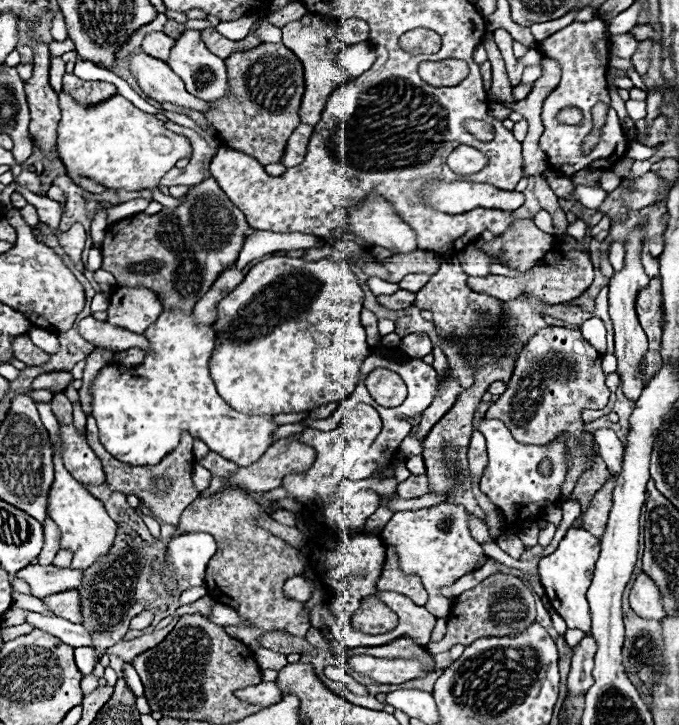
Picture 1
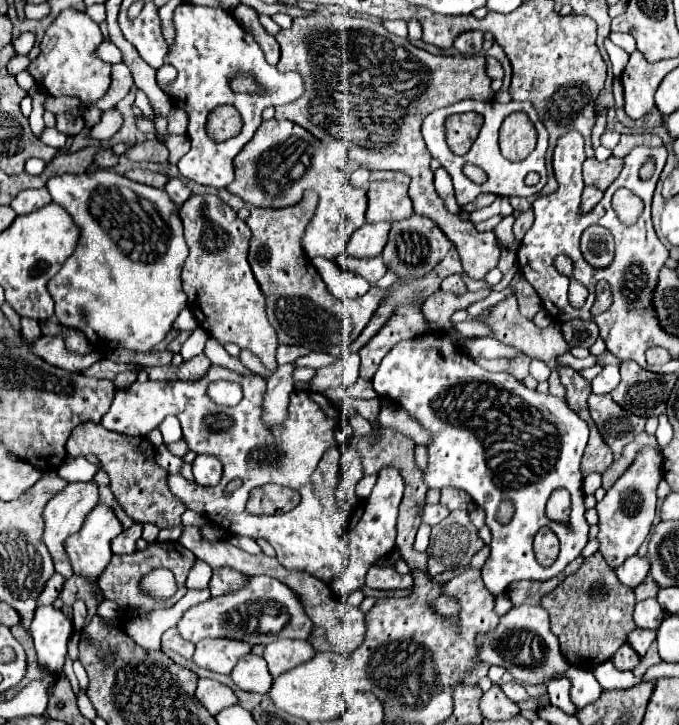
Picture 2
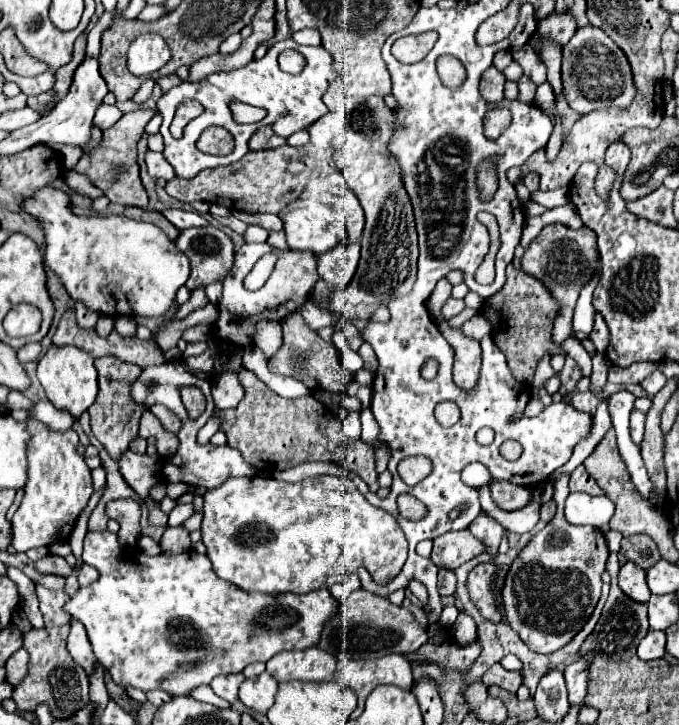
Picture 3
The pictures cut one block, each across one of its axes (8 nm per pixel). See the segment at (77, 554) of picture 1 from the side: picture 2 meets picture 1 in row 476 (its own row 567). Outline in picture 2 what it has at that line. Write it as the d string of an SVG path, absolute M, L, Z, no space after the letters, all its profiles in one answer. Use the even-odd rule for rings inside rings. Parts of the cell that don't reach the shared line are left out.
M72 482L62 492L58 492L44 508L44 520L46 520L44 544L48 546L48 550L52 554L56 572L62 574L64 578L70 578L74 574L74 570L70 566L70 558L68 558L66 548L64 548L64 538L68 538L70 534L76 534L82 528L82 522L86 520L86 514L96 504L98 504L98 486L94 482Z

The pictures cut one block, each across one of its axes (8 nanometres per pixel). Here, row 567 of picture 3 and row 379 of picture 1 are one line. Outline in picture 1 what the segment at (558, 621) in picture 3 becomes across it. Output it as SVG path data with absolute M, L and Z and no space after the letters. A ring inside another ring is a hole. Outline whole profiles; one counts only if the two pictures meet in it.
M548 326L528 340L524 350L520 352L506 392L486 412L486 418L502 420L510 428L512 436L522 444L544 446L564 432L570 434L570 440L567 441L570 470L560 492L562 500L572 494L574 484L578 482L582 472L591 467L591 455L597 455L594 440L593 450L586 453L583 447L578 445L578 438L585 432L582 410L604 408L610 396L610 390L604 384L604 372L600 364L600 352L596 352L596 348L588 344L580 330Z

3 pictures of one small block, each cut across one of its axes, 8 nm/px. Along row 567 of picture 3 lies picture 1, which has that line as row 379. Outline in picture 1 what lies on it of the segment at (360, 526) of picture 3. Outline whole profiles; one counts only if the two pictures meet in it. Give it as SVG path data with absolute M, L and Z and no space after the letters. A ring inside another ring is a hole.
M274 256L270 260L264 260L260 264L256 264L246 278L228 294L218 302L216 308L216 320L212 324L212 328L216 330L216 344L208 362L208 370L210 376L216 384L218 394L238 412L242 414L290 414L290 412L310 412L318 406L330 404L330 402L340 402L346 400L354 388L360 382L360 366L368 354L368 344L366 344L366 332L360 324L360 310L362 310L362 290L360 284L354 276L354 272L350 270L348 262L336 262L336 260L318 260L318 262L306 262L302 258L288 258L288 256ZM376 368L370 374L366 374L364 384L366 384L370 396L380 406L386 406L386 408L398 406L406 398L406 384L402 382L400 374L396 374L392 370Z

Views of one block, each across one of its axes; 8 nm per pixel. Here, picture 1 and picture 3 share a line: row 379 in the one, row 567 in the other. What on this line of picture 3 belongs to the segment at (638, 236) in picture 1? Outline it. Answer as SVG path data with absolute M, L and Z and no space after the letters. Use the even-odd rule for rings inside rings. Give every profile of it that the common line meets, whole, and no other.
M626 562L618 574L618 586L626 596L636 602L648 602L650 590L646 586L646 572L638 568L634 562Z

